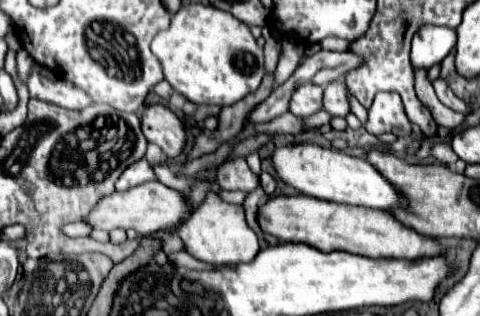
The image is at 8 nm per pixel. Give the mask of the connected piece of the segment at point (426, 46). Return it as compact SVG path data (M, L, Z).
M425 24L415 36L411 44L411 64L417 68L431 68L441 62L455 46L457 34L445 26Z

